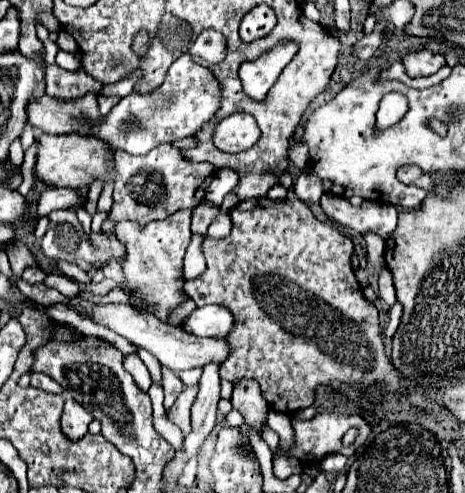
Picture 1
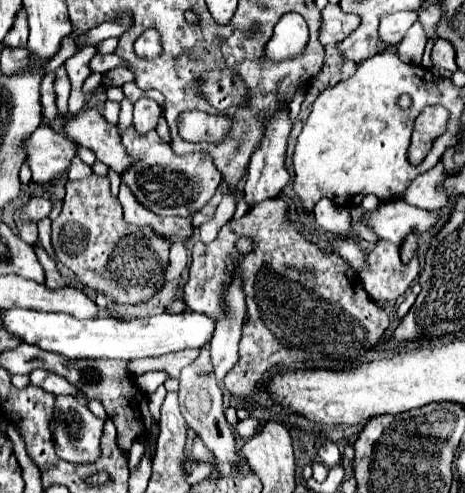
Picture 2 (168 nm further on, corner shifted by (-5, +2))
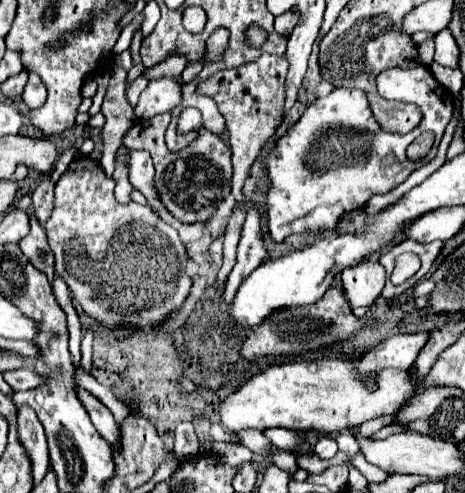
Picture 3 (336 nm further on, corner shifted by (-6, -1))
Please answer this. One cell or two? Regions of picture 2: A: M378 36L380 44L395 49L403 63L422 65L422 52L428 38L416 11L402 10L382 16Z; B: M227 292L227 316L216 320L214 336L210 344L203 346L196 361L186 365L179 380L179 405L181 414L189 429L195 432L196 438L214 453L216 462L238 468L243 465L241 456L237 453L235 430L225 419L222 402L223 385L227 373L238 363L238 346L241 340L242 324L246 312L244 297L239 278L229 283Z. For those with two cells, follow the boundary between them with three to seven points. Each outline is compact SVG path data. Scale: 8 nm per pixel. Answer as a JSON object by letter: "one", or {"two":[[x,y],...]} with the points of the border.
{"A":{"two":[[418,16],[407,32],[395,48]]},"B":{"two":[[210,344],[209,358],[213,374],[220,383]]}}

